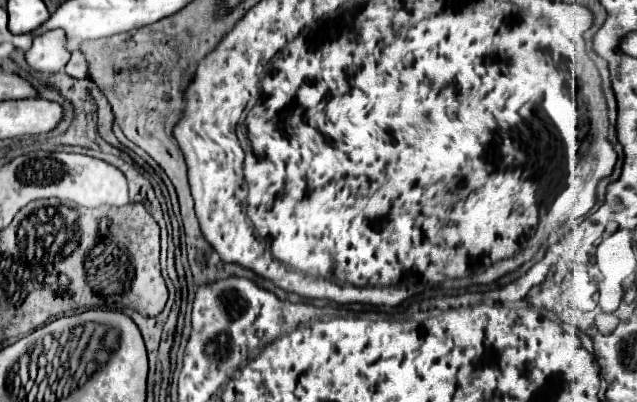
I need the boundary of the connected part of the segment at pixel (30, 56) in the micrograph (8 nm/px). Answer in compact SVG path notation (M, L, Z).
M50 30L38 38L34 38L32 48L24 54L28 66L42 74L64 72L66 62L70 60L70 52L66 50L66 36L62 30Z

